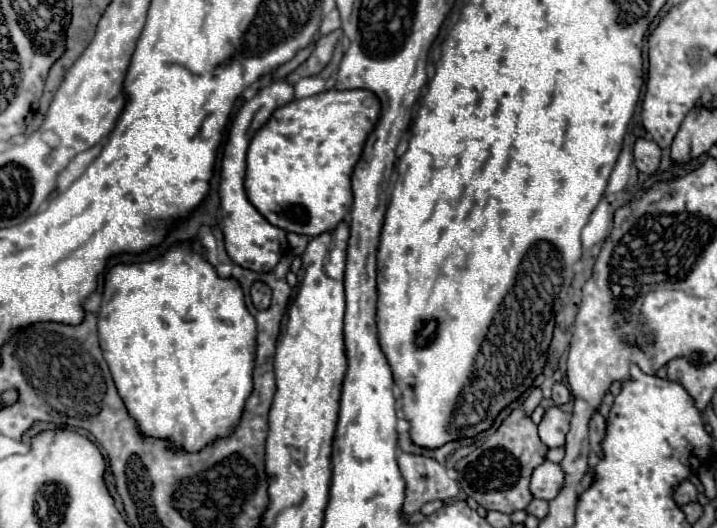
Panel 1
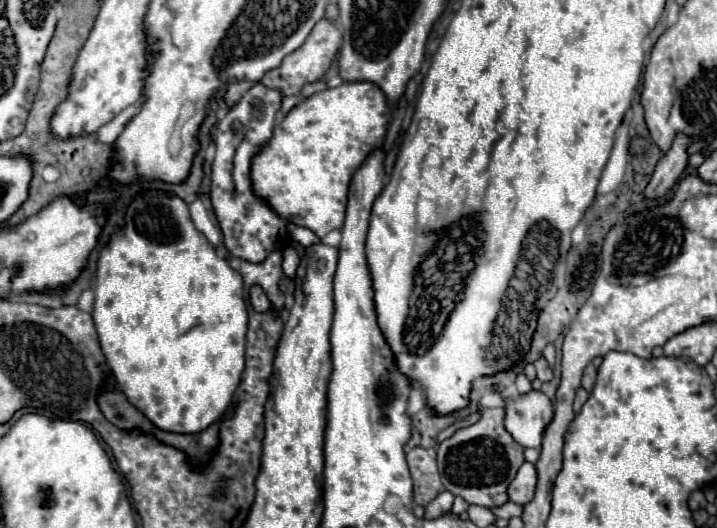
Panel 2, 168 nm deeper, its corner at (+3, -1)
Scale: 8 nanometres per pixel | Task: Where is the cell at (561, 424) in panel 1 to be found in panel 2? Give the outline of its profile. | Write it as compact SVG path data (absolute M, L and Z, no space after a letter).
M528 391L516 399L506 399L504 429L522 447L540 447L542 433L550 423L554 409L542 391Z

